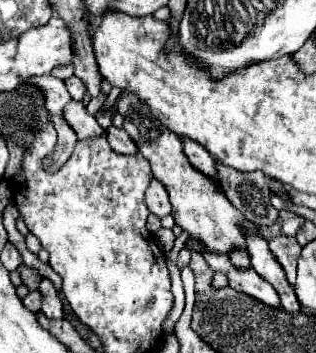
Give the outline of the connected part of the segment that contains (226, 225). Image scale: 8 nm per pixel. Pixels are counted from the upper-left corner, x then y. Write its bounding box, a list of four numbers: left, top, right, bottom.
[117,92,263,254]

